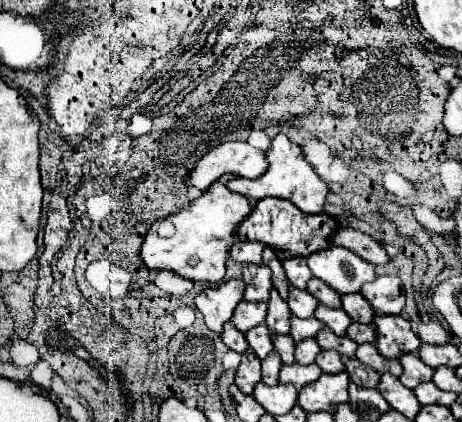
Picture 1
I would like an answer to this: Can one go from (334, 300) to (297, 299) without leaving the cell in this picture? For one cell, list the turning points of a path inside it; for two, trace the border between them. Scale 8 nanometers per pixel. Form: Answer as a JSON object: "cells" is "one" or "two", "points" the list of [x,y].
{"cells":"two","points":[[305,289],[310,294],[312,294],[314,298],[316,298],[316,300],[319,302],[319,305]]}

